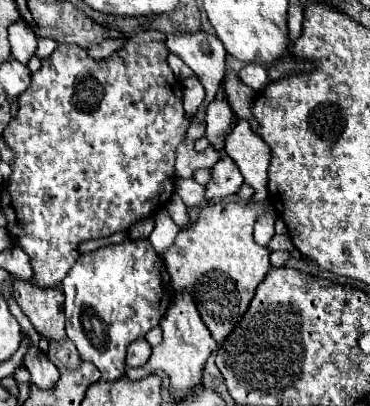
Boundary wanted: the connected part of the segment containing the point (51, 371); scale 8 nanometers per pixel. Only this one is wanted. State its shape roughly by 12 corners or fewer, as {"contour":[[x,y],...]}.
{"contour":[[28,345],[24,365],[32,381],[54,387],[58,369],[38,347]]}

